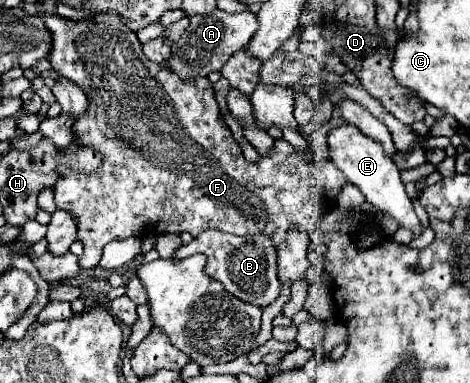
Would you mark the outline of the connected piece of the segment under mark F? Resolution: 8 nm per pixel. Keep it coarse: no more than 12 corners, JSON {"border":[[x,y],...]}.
{"border":[[45,16],[87,94],[63,170],[95,268],[127,236],[319,230],[315,162],[247,162],[211,82],[123,24]]}

